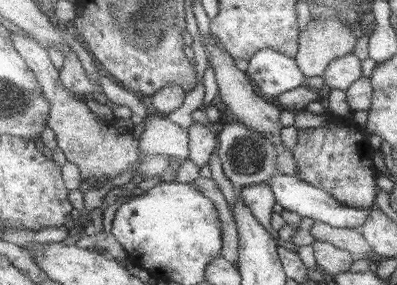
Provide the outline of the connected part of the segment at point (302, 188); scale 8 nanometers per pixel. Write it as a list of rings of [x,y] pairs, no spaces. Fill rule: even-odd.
[[[280,173],[278,176],[272,177],[268,182],[272,184],[277,203],[284,209],[294,211],[301,217],[310,217],[316,222],[321,221],[332,227],[357,229],[362,229],[364,223],[370,217],[370,209],[353,208],[342,204],[327,191],[310,185],[310,183],[300,179],[300,177]]]

